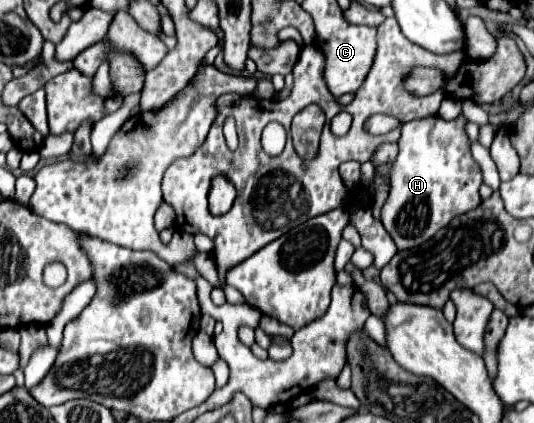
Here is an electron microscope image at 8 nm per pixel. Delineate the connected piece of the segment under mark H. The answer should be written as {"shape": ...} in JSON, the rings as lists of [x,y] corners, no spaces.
{"shape":[[[427,116],[401,124],[401,138],[397,142],[399,154],[393,160],[391,172],[391,190],[381,214],[381,222],[399,250],[425,244],[455,216],[481,204],[479,188],[483,184],[483,172],[471,156],[465,124],[465,116],[449,122],[441,116]]]}

